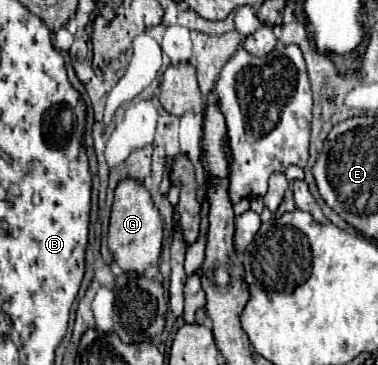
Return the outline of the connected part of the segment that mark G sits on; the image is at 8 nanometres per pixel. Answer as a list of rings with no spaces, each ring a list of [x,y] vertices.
[[[124,179],[116,187],[112,215],[110,215],[108,247],[114,255],[114,261],[122,267],[124,273],[128,273],[128,277],[142,275],[160,257],[160,249],[162,249],[160,213],[158,213],[156,205],[152,203],[150,193],[144,189],[144,185],[134,179]]]

